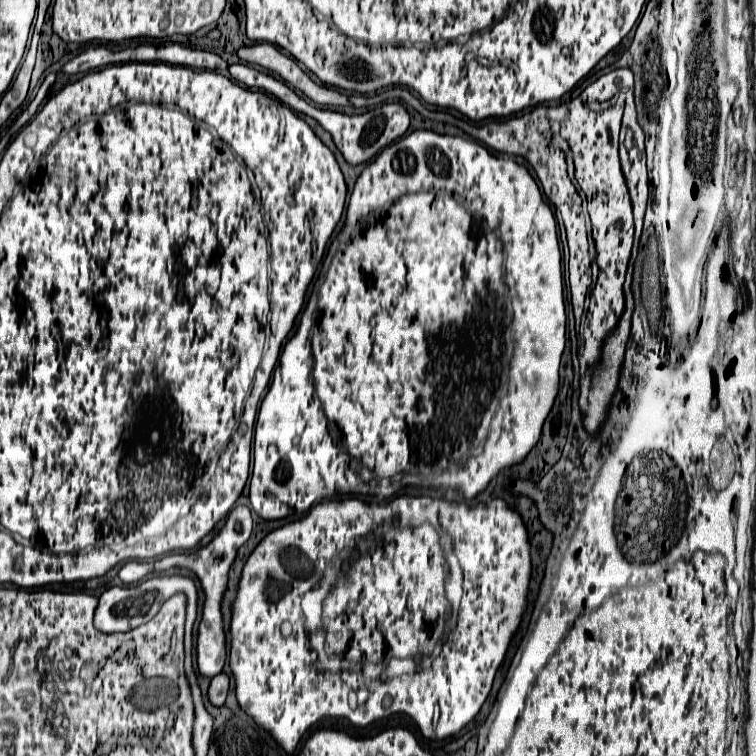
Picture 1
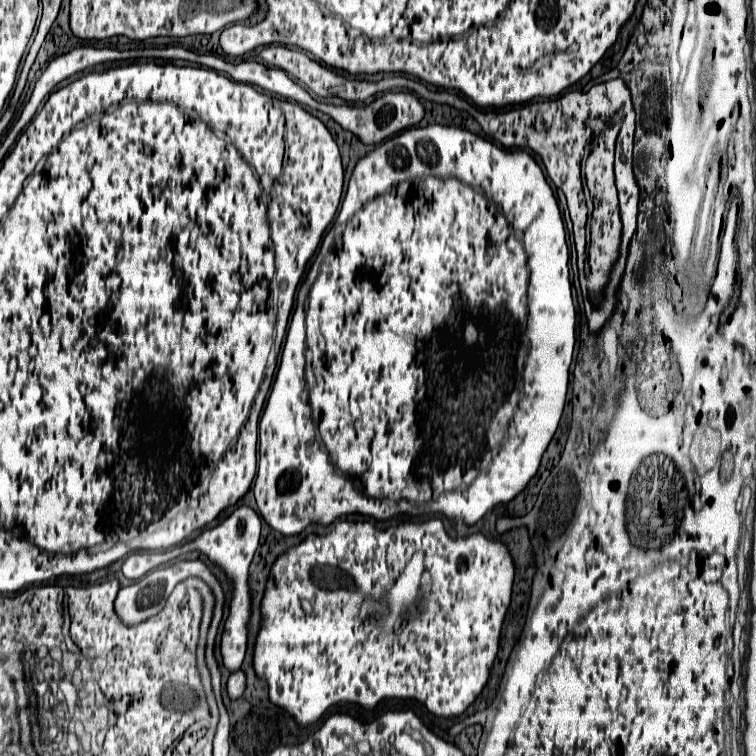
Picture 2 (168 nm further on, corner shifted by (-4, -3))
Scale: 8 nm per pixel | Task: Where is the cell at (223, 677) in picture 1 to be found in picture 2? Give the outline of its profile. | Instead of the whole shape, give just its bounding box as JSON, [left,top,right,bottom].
[227,670,245,700]

